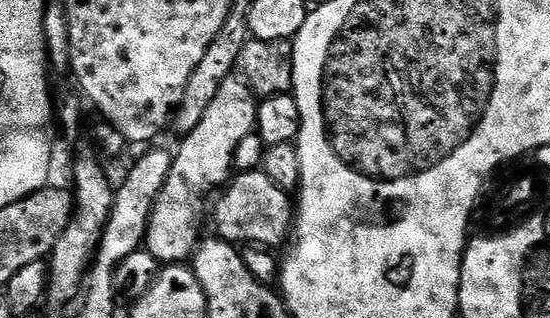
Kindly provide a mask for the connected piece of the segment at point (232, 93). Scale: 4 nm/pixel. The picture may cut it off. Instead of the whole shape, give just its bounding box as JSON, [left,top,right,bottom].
[145,77,256,264]

